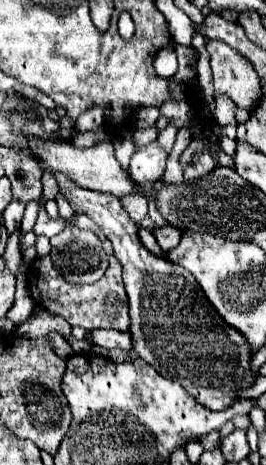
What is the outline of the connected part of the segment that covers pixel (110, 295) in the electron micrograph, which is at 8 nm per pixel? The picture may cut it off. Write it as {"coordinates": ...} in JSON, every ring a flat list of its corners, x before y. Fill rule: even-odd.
{"coordinates":[[115,256,109,258,109,268,103,278,95,284,71,286,55,268,53,262,37,262,29,264,29,292,37,306,43,306,49,314,65,318,71,326,83,326,85,330,95,328,129,328,129,310,127,310,127,294,123,288,121,266]]}

